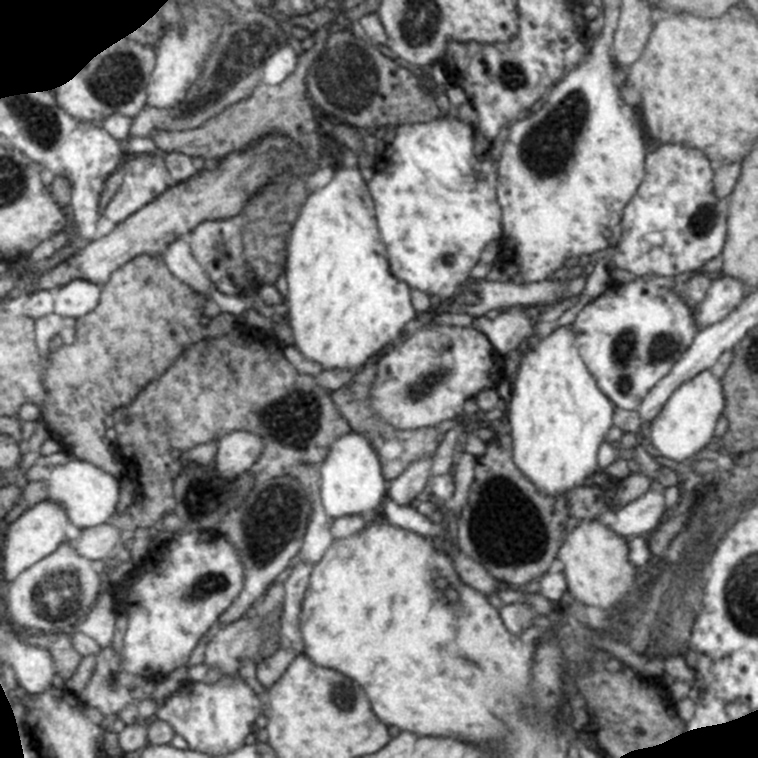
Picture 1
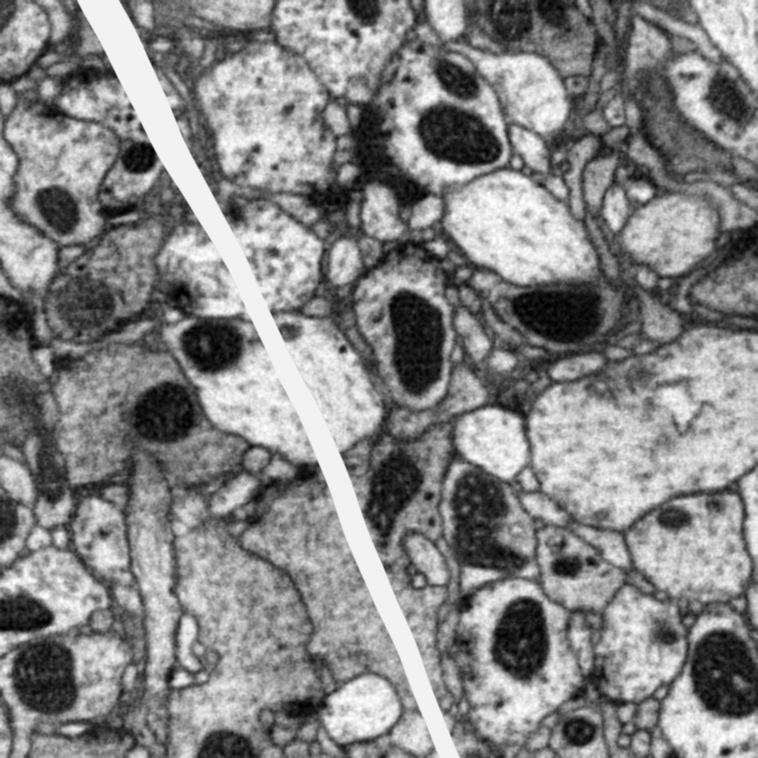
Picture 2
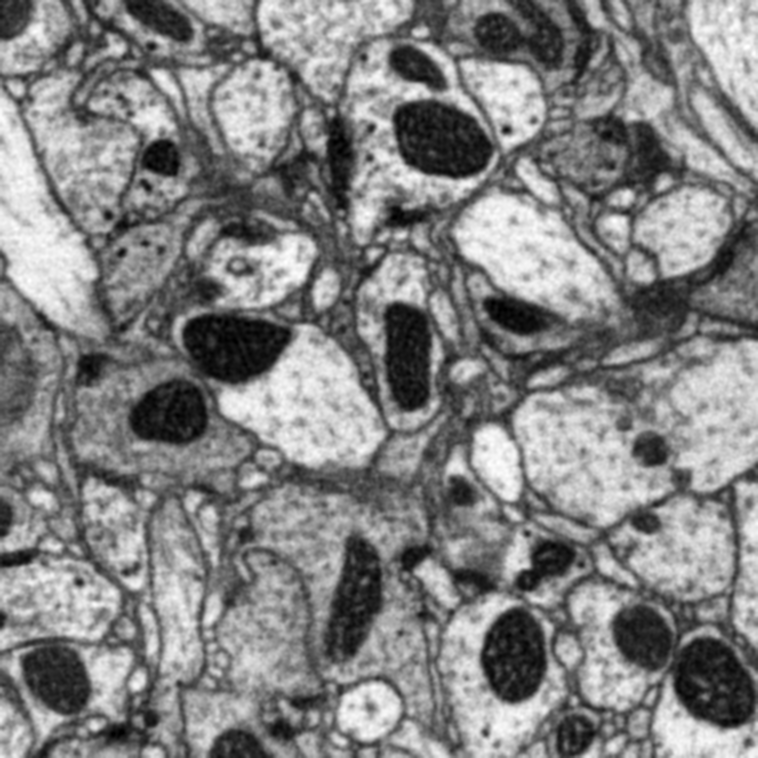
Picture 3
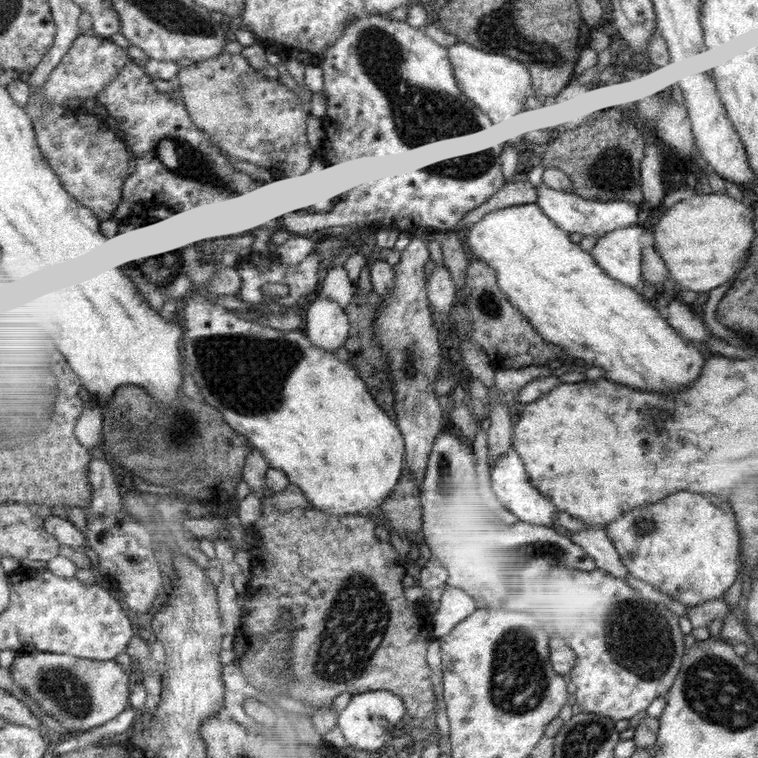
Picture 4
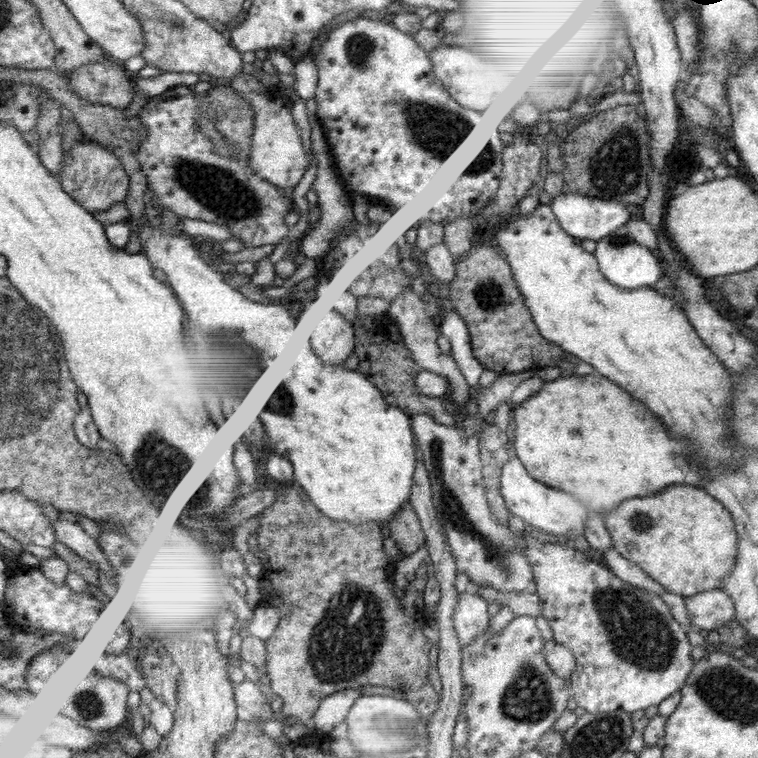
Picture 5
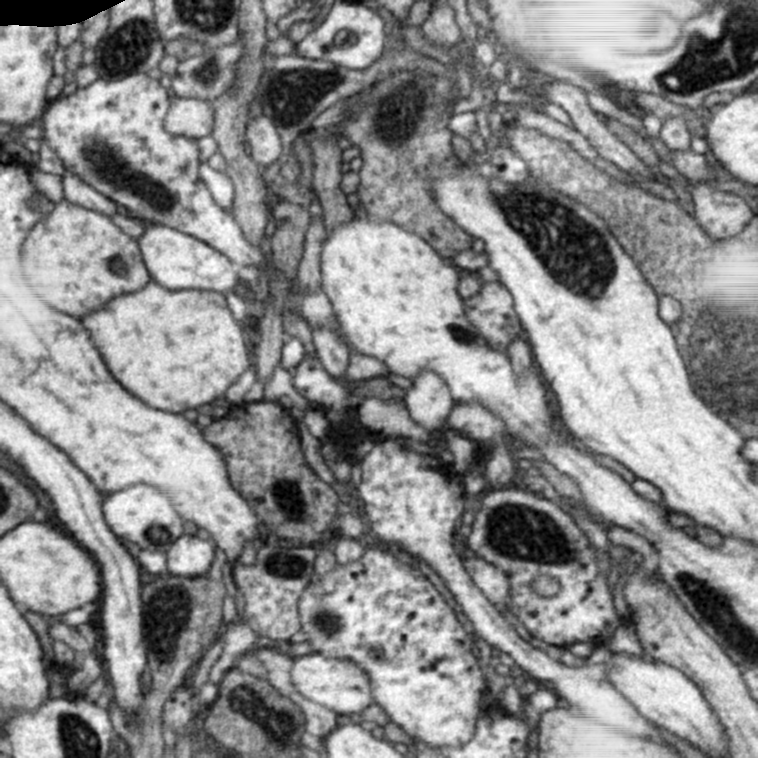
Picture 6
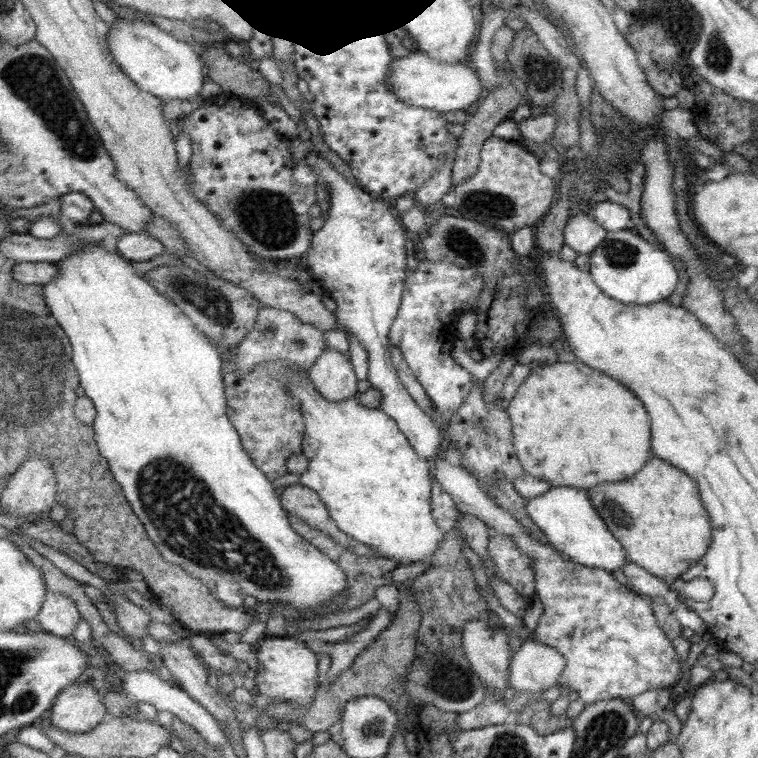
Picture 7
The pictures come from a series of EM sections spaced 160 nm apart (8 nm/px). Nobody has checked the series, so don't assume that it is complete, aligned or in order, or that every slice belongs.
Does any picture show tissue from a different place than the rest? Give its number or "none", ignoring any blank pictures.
none

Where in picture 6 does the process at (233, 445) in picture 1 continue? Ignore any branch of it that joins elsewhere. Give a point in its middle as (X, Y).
(264, 140)

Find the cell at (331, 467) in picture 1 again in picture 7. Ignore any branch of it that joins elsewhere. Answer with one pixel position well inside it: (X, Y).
(565, 515)

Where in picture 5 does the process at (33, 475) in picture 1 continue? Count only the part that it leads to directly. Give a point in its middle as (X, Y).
(363, 730)

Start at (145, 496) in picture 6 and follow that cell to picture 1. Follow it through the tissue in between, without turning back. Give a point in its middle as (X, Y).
(641, 515)

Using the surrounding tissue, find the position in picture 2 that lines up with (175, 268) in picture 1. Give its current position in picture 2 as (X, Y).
(192, 532)

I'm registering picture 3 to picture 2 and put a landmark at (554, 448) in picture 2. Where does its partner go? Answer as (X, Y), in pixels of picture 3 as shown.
(540, 454)

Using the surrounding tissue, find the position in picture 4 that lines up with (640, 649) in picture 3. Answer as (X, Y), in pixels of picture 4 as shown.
(642, 656)

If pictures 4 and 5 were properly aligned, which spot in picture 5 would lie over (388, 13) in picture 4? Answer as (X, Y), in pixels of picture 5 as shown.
(386, 20)

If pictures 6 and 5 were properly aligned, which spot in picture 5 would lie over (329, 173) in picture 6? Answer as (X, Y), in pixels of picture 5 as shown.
(415, 594)

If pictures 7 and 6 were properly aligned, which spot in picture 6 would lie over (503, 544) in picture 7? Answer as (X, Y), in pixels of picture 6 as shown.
(239, 227)

